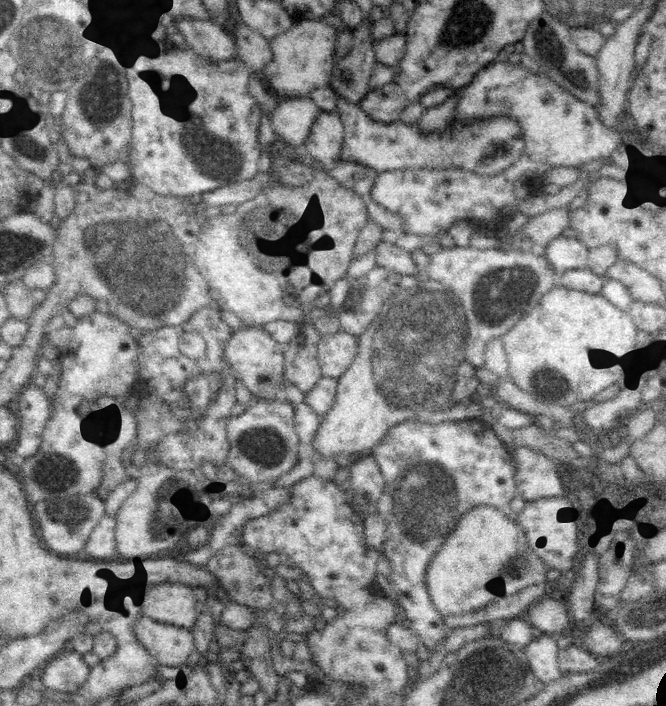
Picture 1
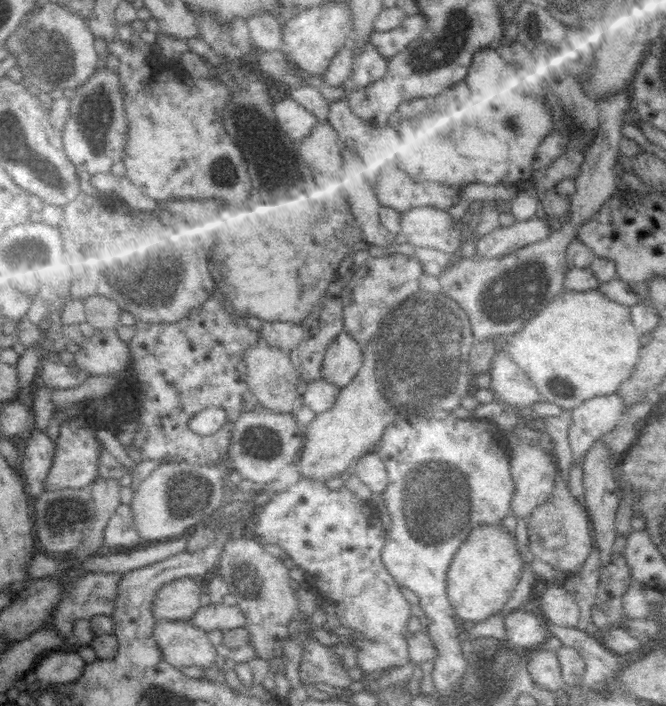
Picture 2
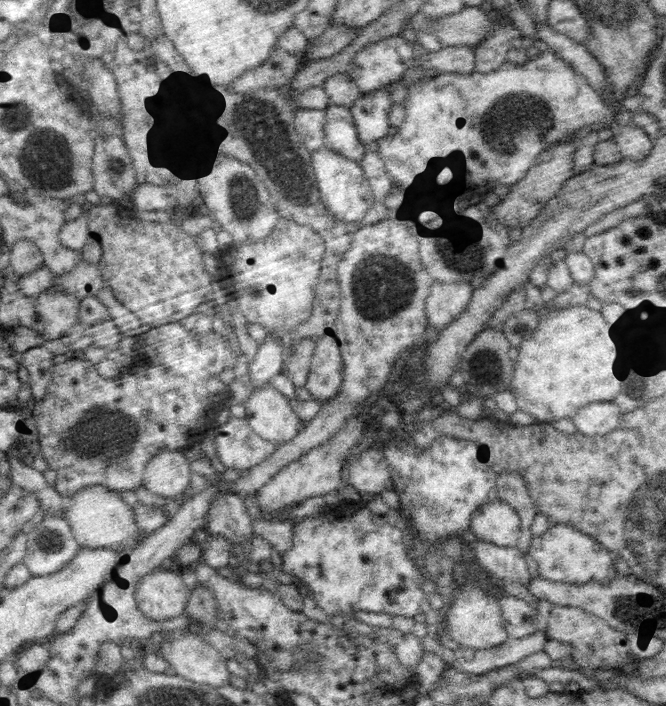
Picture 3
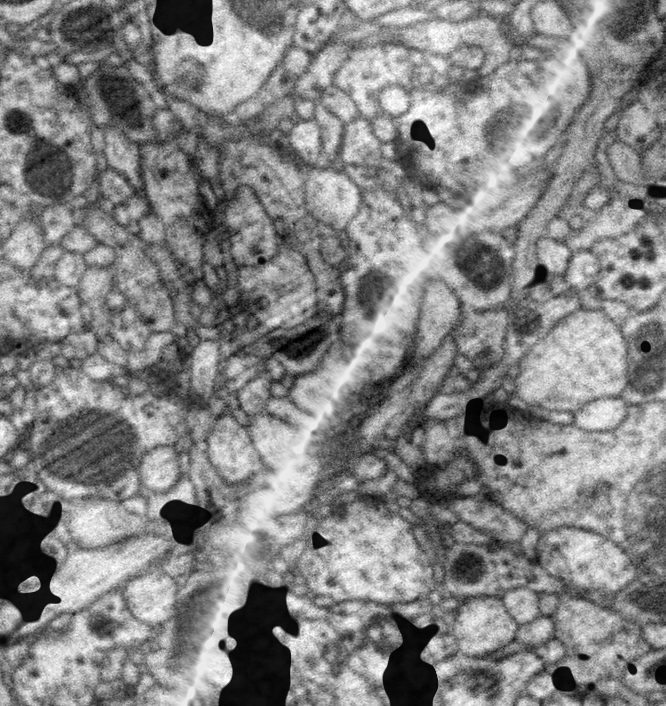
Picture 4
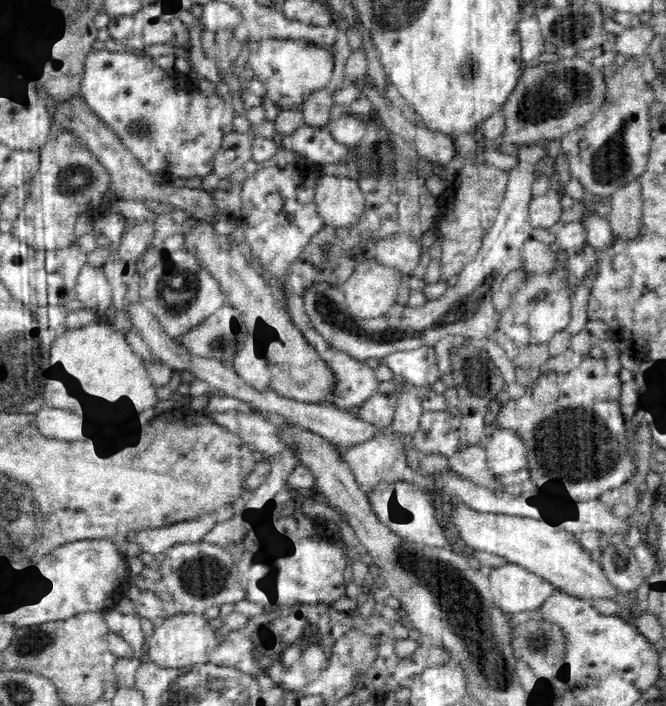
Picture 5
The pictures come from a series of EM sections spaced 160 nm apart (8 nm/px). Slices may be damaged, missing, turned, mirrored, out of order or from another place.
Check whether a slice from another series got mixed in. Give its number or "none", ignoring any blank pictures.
none

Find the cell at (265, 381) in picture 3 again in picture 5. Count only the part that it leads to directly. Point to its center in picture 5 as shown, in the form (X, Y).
(408, 414)

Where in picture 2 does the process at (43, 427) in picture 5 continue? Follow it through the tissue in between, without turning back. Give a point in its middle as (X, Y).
(598, 415)

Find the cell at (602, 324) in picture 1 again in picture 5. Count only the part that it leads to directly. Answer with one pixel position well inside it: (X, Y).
(92, 373)

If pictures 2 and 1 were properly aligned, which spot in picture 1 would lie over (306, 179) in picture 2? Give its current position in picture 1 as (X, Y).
(312, 174)

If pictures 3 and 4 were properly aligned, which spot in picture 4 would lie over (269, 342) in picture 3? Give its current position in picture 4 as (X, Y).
(265, 350)

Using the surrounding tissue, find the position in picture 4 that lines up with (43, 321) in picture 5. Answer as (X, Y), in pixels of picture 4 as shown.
(626, 313)

